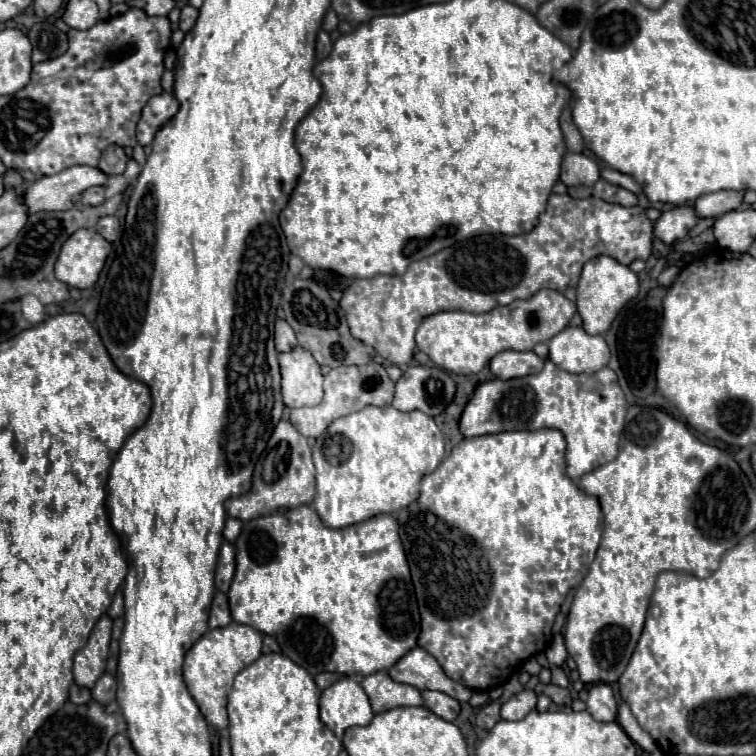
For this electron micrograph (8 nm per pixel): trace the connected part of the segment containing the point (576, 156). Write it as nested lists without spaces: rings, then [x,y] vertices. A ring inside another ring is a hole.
[[[567,153],[561,163],[561,181],[567,187],[595,185],[599,181],[599,167],[583,153]]]

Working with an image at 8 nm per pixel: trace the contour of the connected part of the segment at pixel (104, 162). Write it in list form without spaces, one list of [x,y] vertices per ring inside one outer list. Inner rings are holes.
[[[109,145],[99,161],[99,169],[107,175],[121,175],[125,171],[125,163],[127,163],[127,155],[123,153],[123,149],[119,145]]]

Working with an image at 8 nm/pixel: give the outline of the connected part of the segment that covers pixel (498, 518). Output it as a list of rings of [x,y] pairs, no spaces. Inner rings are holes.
[[[539,429],[539,431],[507,431],[487,437],[463,439],[453,447],[451,455],[429,475],[421,479],[421,495],[415,503],[399,511],[399,535],[409,561],[411,579],[417,593],[417,605],[421,613],[421,633],[417,645],[431,653],[445,675],[459,685],[465,685],[471,691],[489,691],[491,687],[505,685],[513,671],[521,667],[537,651],[545,651],[551,641],[551,627],[555,615],[569,593],[571,587],[579,585],[589,571],[589,565],[595,559],[599,537],[603,531],[603,513],[597,497],[585,495],[565,473],[565,439],[557,429]]]

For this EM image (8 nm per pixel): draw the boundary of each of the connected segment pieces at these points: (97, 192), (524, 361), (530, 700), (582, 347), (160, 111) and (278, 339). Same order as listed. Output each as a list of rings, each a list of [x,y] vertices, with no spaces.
[[[89,187],[85,193],[81,193],[81,203],[83,205],[101,205],[105,201],[105,187]]]
[[[503,351],[489,363],[491,373],[501,379],[525,377],[543,369],[543,359],[533,351]]]
[[[525,689],[525,691],[513,695],[507,703],[503,703],[501,719],[505,719],[505,721],[521,721],[535,709],[535,703],[537,703],[535,691]]]
[[[565,327],[549,341],[549,359],[567,373],[597,373],[609,363],[609,347],[601,335],[587,335],[583,327]]]
[[[165,91],[151,97],[143,107],[141,119],[137,123],[137,141],[141,145],[151,143],[159,127],[165,125],[177,113],[177,109],[179,109],[179,103]]]
[[[279,319],[275,323],[275,347],[277,351],[291,351],[297,347],[297,337],[285,319]]]

